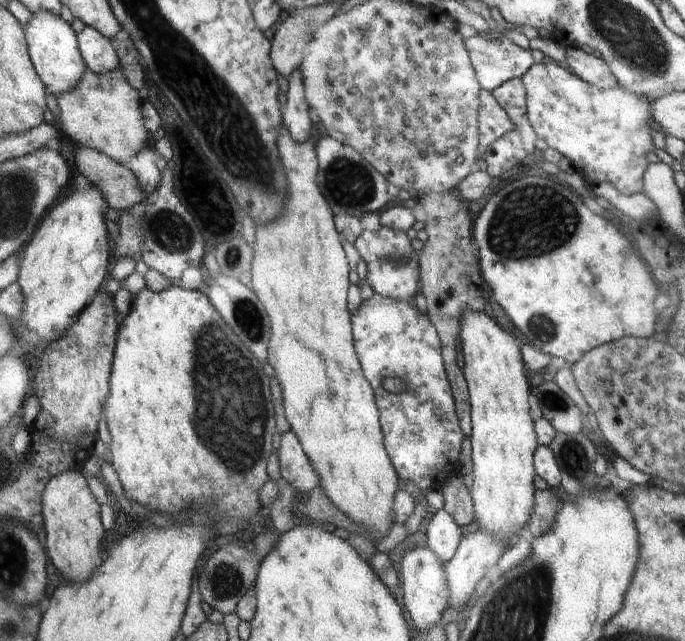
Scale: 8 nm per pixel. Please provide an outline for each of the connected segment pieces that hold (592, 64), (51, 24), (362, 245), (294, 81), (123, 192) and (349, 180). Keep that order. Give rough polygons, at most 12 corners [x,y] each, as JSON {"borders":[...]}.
{"borders":[[[567,47],[566,68],[590,85],[612,89],[617,77],[603,58]],[[49,11],[26,25],[47,91],[74,91],[89,67],[72,24]],[[363,230],[355,243],[373,294],[414,301],[418,251],[404,231]],[[299,67],[288,77],[284,125],[296,141],[317,128],[309,116]],[[83,146],[78,166],[116,211],[148,196],[135,171]],[[318,136],[318,186],[332,212],[360,219],[388,204],[386,178]]]}

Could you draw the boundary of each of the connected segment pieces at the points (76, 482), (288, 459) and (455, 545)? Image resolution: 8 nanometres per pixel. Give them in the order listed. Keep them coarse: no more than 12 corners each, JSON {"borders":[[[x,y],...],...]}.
{"borders":[[[78,469],[44,492],[48,552],[67,582],[104,562],[102,504]],[[294,432],[280,434],[281,478],[298,492],[320,478]],[[442,509],[433,514],[427,548],[444,563],[459,548],[461,529]]]}

